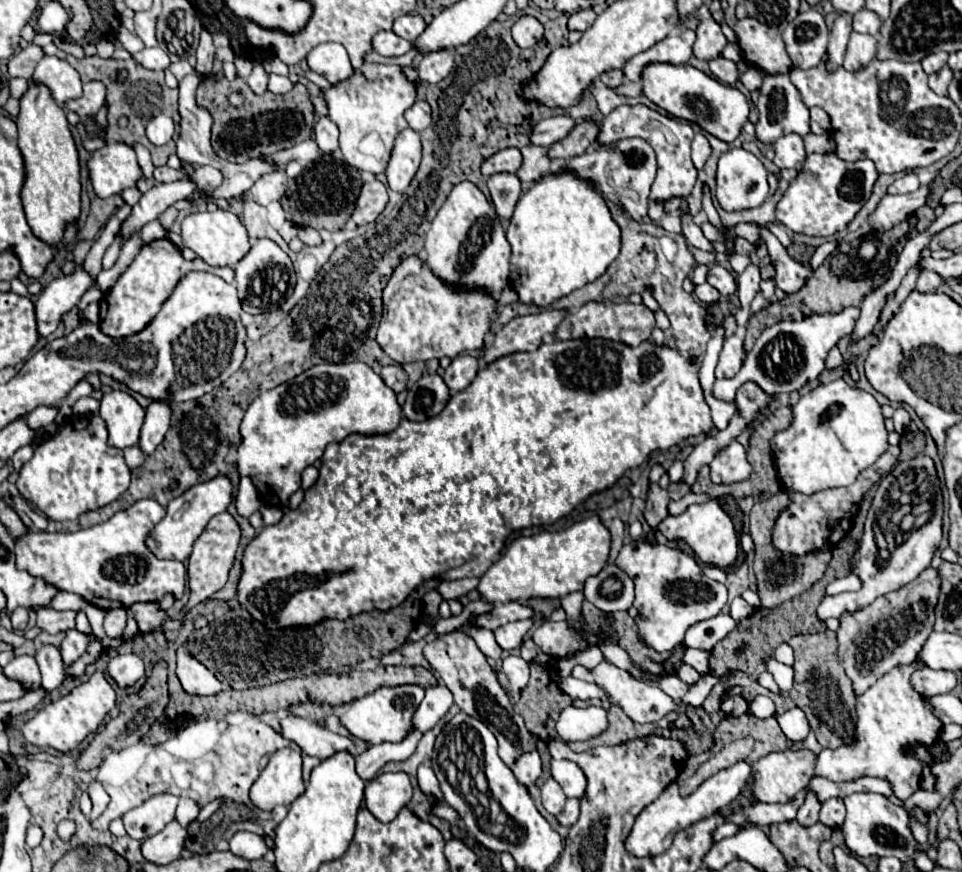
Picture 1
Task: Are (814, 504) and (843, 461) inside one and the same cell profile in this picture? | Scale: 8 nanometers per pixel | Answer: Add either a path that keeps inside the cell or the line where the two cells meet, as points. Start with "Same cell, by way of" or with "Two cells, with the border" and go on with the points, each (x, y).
Two cells, with the border (785, 490), (811, 495), (826, 489), (851, 485), (864, 469), (871, 467), (888, 450), (891, 444)

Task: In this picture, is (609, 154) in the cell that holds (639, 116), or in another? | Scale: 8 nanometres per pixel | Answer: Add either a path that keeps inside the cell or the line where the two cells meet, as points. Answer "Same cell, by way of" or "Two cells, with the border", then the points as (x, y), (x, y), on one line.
Two cells, with the border (597, 142), (599, 144), (613, 144), (613, 142), (621, 141), (622, 139), (641, 137), (652, 146), (657, 158)

